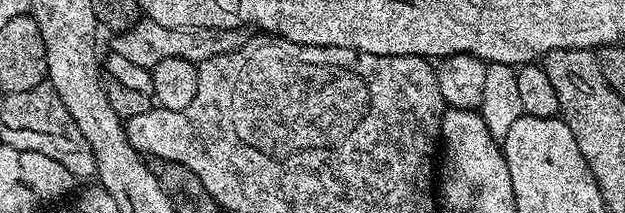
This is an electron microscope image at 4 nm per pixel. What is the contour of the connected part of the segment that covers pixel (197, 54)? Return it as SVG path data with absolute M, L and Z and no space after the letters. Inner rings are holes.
M141 20L128 30L119 31L115 35L116 46L114 53L126 56L139 66L153 67L157 62L167 58L186 58L189 62L201 63L214 56L225 55L226 52L236 51L247 42L248 34L245 29L202 28L200 30L167 30L157 22Z

